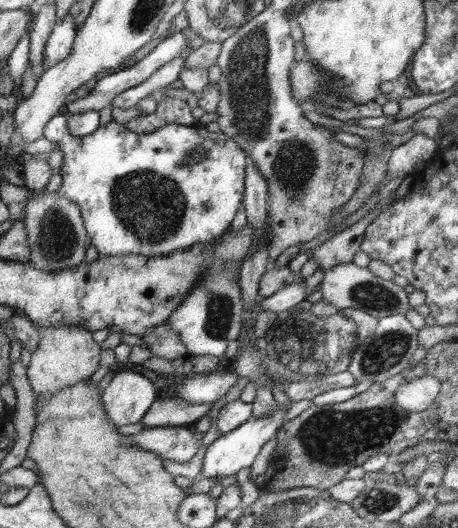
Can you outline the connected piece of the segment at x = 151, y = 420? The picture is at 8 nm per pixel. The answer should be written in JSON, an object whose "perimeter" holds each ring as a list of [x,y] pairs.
{"perimeter":[[[162,399],[155,400],[142,423],[145,427],[175,427],[197,423],[199,419],[209,414],[213,405],[193,405],[185,399]]]}

